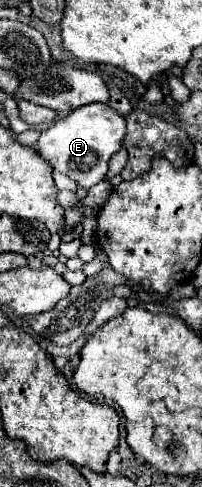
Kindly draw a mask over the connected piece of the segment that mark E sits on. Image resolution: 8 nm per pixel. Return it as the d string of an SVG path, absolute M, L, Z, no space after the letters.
M89 103L49 125L35 143L35 151L55 171L71 177L73 181L79 183L79 187L91 189L105 177L109 159L113 153L119 151L123 137L125 137L125 119L109 105Z

